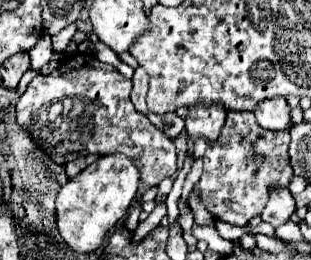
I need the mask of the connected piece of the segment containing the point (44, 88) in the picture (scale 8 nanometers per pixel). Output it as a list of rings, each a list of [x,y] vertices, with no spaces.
[[[74,54],[70,62],[58,66],[48,76],[36,76],[16,104],[18,124],[32,134],[34,144],[44,150],[56,164],[72,162],[86,154],[124,154],[138,162],[140,186],[136,204],[142,194],[158,186],[160,180],[176,172],[174,142],[140,114],[130,102],[132,80],[124,78],[114,66],[100,64],[92,56]]]

